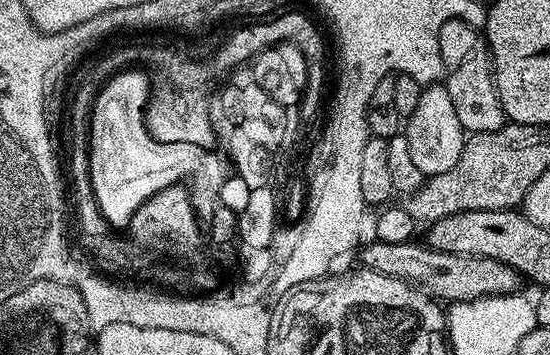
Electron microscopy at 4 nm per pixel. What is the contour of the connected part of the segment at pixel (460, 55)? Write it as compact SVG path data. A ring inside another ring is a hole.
M450 19L441 25L439 48L445 68L445 86L449 97L453 97L453 105L457 109L457 121L461 121L464 132L496 131L505 126L503 106L495 88L495 72L491 62L491 49L487 40L476 28L470 27L464 19Z

